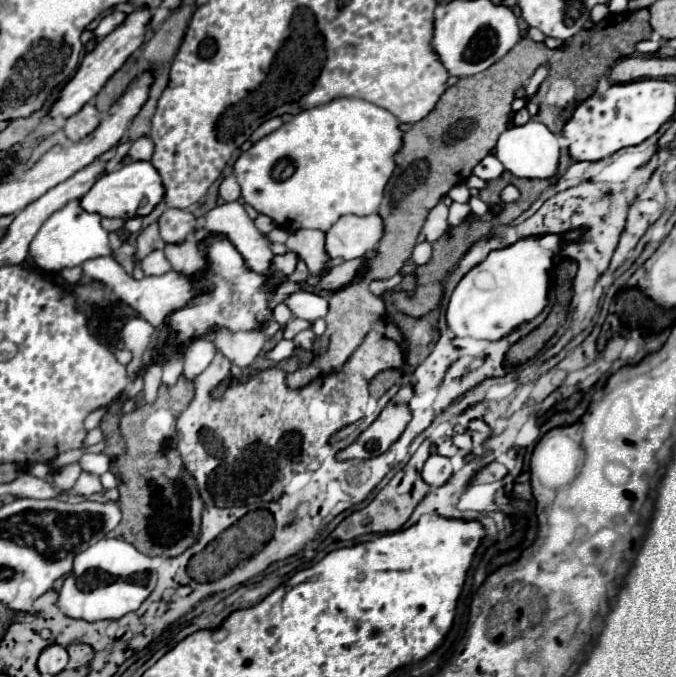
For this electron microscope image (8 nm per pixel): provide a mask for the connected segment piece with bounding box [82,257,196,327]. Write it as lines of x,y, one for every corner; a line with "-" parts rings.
96,257
96,259
88,259
82,263
84,275
96,281
102,281
110,291
114,291
114,295
126,303
128,307
132,307
132,311
136,311
138,317
146,319
148,323
152,323
154,327
160,327
164,323
164,319
176,311
176,307
184,307
184,303
188,303
188,299
192,299
192,295
196,295
196,287
192,285
188,275
180,275
176,271
168,271
160,277
144,277
140,281
136,281
134,277
130,277
122,265
118,265
114,261
114,257

